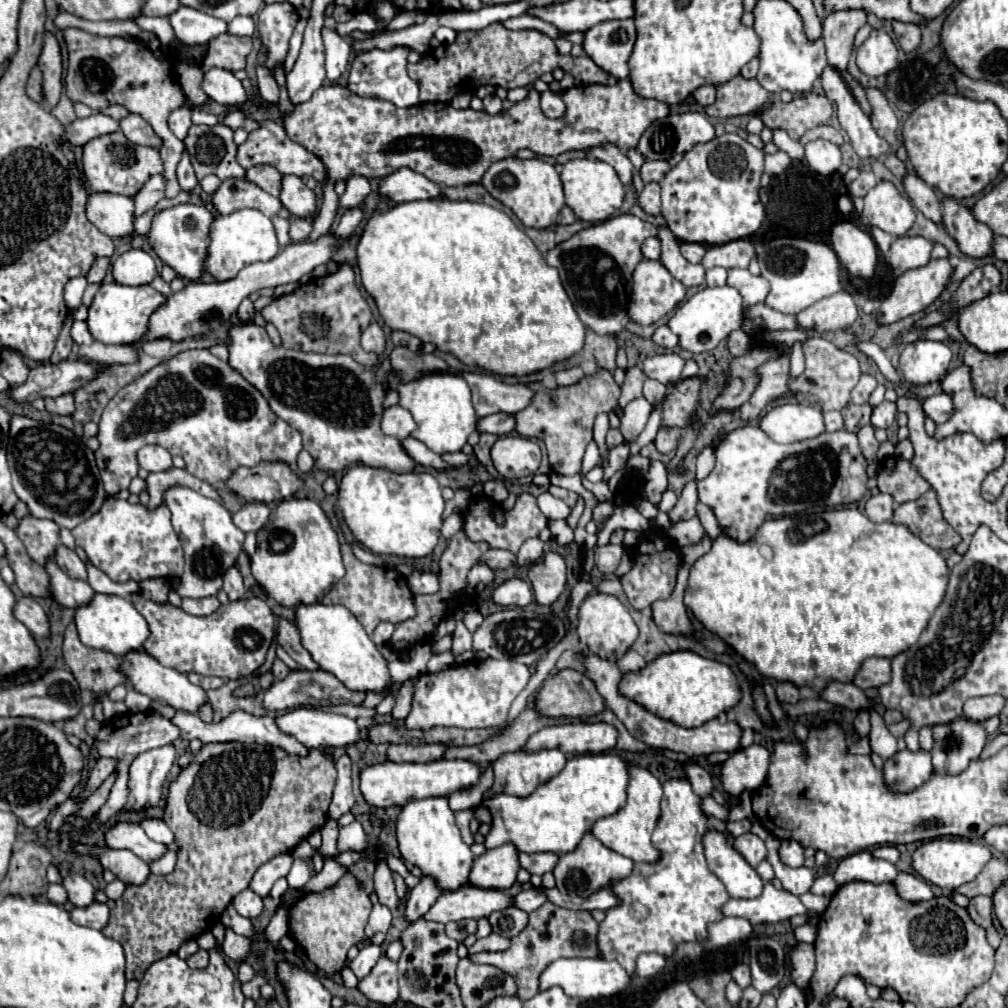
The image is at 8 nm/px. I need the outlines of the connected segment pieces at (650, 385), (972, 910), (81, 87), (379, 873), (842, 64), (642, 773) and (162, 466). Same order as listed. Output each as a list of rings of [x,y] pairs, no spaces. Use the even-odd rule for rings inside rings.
[[[650,378],[644,382],[644,398],[650,404],[660,402],[664,396],[666,396],[666,386],[664,384],[660,384],[658,380],[650,380]]]
[[[976,896],[976,898],[970,898],[970,904],[968,904],[968,914],[972,916],[972,920],[980,926],[986,928],[988,932],[988,942],[992,948],[998,948],[1000,946],[1000,936],[992,924],[992,898],[990,896]]]
[[[66,28],[64,40],[68,48],[68,72],[66,72],[66,94],[72,102],[82,102],[88,108],[100,112],[112,104],[122,104],[130,112],[140,114],[144,120],[164,136],[164,148],[160,154],[164,156],[164,176],[168,176],[166,198],[176,198],[180,192],[176,180],[176,164],[180,162],[180,152],[184,150],[184,142],[172,136],[168,128],[168,114],[180,108],[186,100],[180,84],[174,76],[174,57],[160,58],[148,48],[124,40],[124,38],[102,38],[96,34],[88,34],[78,28]]]
[[[376,860],[376,872],[374,872],[374,890],[378,894],[378,901],[390,910],[398,906],[398,896],[394,892],[394,880],[392,880],[392,870],[386,864],[386,860]]]
[[[848,10],[848,12],[832,12],[824,20],[824,44],[828,64],[846,70],[850,54],[854,50],[854,36],[866,24],[864,10]]]
[[[634,766],[630,770],[626,806],[616,814],[612,814],[604,820],[598,820],[592,828],[592,834],[602,844],[608,844],[608,848],[612,848],[614,852],[620,852],[622,856],[628,856],[634,862],[648,862],[648,864],[658,862],[662,854],[652,844],[650,836],[652,836],[652,832],[658,824],[658,818],[660,818],[660,798],[662,798],[662,784],[648,770]]]
[[[144,446],[140,448],[136,458],[138,458],[138,466],[148,472],[162,472],[172,466],[170,452],[160,446]]]

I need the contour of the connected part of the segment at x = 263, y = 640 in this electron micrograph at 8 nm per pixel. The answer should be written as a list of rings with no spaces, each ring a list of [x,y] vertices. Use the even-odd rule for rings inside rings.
[[[140,594],[132,596],[132,604],[146,618],[152,632],[152,636],[144,642],[146,652],[162,666],[178,672],[196,672],[202,676],[220,676],[230,680],[248,676],[264,664],[266,652],[276,634],[274,614],[262,598],[230,602],[204,618],[190,616],[182,608],[174,608],[168,602],[158,606]]]

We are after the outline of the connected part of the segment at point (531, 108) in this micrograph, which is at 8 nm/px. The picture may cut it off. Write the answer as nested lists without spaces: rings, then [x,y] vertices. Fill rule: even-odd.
[[[628,78],[614,86],[580,86],[580,116],[564,116],[560,120],[550,120],[542,114],[540,92],[534,88],[530,88],[528,96],[510,110],[490,116],[472,108],[456,110],[450,104],[398,108],[392,102],[358,96],[346,86],[330,84],[318,88],[308,102],[296,104],[290,114],[282,116],[282,122],[286,134],[320,156],[328,170],[322,208],[309,235],[309,241],[313,242],[326,234],[334,222],[339,198],[334,185],[340,180],[346,182],[354,174],[364,178],[384,178],[390,170],[410,168],[440,186],[476,184],[490,164],[510,158],[522,148],[540,156],[558,156],[566,150],[584,150],[612,142],[622,152],[628,152],[630,148],[636,148],[642,132],[654,120],[666,118],[670,112],[672,108],[668,104],[638,96]]]

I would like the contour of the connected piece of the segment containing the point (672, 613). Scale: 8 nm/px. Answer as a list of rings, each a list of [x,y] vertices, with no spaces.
[[[682,562],[678,568],[678,574],[676,574],[676,588],[674,588],[672,596],[652,604],[652,618],[658,626],[658,630],[664,634],[682,634],[682,636],[696,634],[696,628],[682,602],[682,596],[684,596],[686,584],[688,584],[688,572],[690,572],[690,564]]]

